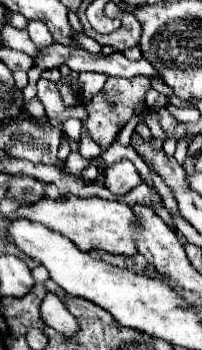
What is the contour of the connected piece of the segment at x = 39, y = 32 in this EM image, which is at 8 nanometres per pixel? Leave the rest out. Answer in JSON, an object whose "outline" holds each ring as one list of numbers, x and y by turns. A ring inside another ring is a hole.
{"outline":[[29,22,29,38,33,40,33,44,37,48,47,48,53,44,53,38,51,38,51,32,47,30,47,26,43,26,43,22]]}

